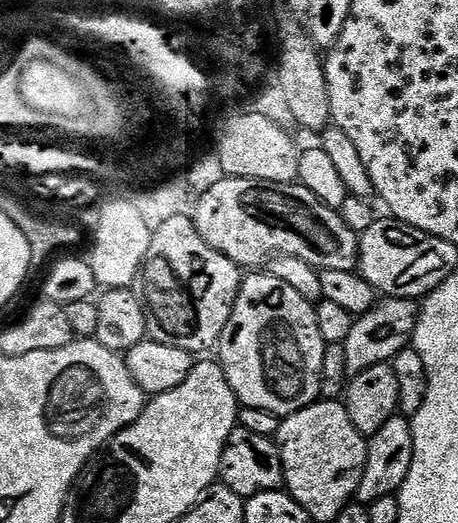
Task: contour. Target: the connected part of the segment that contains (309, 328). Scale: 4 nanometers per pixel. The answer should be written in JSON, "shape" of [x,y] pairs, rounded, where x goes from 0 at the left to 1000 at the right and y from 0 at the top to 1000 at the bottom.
{"shape":[[[541,524],[531,530],[524,558],[502,600],[502,616],[480,641],[476,692],[489,704],[493,723],[511,746],[517,767],[535,780],[561,780],[596,788],[607,797],[624,797],[688,772],[701,763],[699,725],[712,663],[703,631],[694,631],[694,608],[683,576],[659,570],[651,554],[624,547],[592,524]]]}

